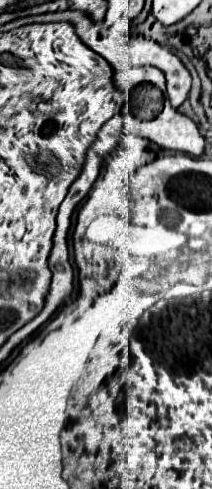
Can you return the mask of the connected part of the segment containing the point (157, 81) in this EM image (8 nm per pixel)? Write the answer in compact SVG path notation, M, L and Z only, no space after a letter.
M152 66L150 70L146 70L144 81L159 88L163 93L166 93L165 75L161 70L158 70L158 68Z

